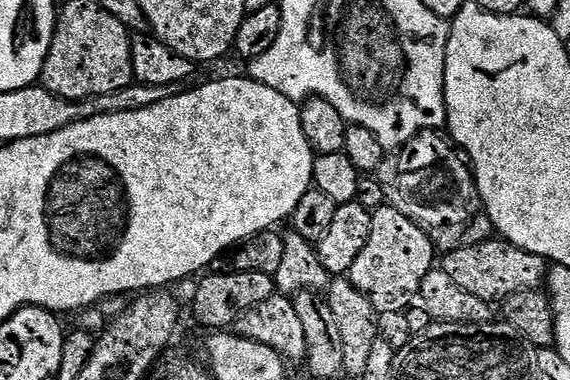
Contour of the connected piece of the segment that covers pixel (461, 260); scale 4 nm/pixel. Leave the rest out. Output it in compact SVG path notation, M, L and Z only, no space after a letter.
M491 238L478 245L445 253L441 257L440 268L448 274L448 278L452 278L452 282L468 290L468 294L476 294L476 298L491 302L500 302L508 298L508 294L516 294L520 290L541 289L548 276L548 262L544 257L501 238Z

